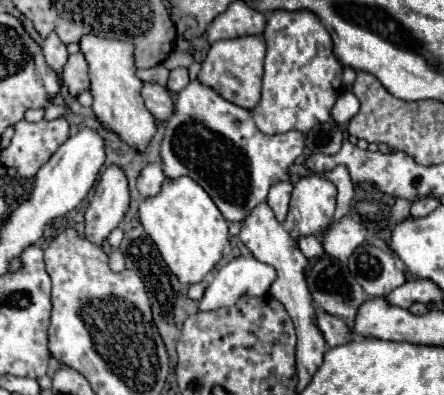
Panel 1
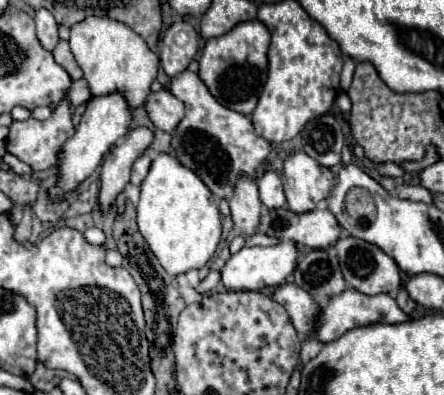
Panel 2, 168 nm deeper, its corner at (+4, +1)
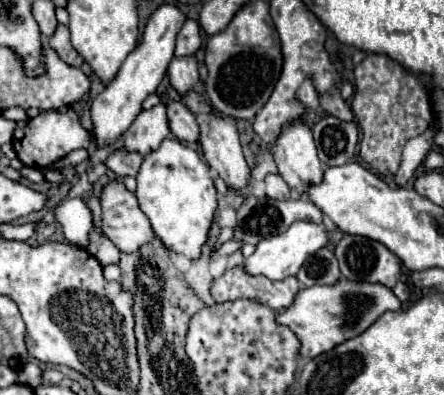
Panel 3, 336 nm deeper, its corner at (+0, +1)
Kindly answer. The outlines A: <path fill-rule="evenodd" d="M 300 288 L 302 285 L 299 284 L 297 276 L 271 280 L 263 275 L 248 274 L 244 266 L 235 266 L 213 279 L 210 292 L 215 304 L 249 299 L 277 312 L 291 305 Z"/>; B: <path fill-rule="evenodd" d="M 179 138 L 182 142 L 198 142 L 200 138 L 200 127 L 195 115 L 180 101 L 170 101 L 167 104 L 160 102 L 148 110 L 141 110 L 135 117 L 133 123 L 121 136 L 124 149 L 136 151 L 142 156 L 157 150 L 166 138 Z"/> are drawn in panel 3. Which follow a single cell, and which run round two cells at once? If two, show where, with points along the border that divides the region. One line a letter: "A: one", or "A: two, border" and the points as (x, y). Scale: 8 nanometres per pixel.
A: one
B: two, border (166, 104), (168, 126), (172, 136)

